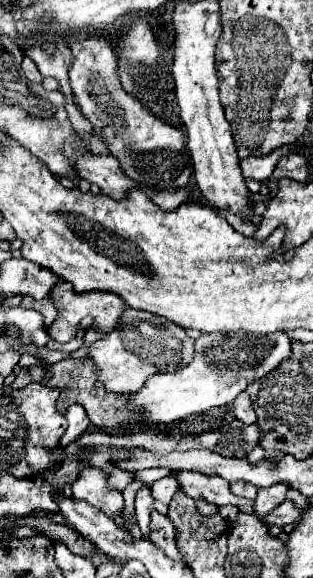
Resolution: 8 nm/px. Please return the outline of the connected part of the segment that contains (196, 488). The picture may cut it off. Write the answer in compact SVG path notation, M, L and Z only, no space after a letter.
M177 471L177 473L169 473L169 475L171 475L173 479L179 479L181 491L183 491L187 497L205 499L207 503L213 503L213 505L217 505L217 507L235 505L239 511L255 515L255 511L253 511L253 501L233 495L231 489L229 489L229 483L227 483L225 479L221 479L221 477L207 477L207 475L191 473L191 471Z

